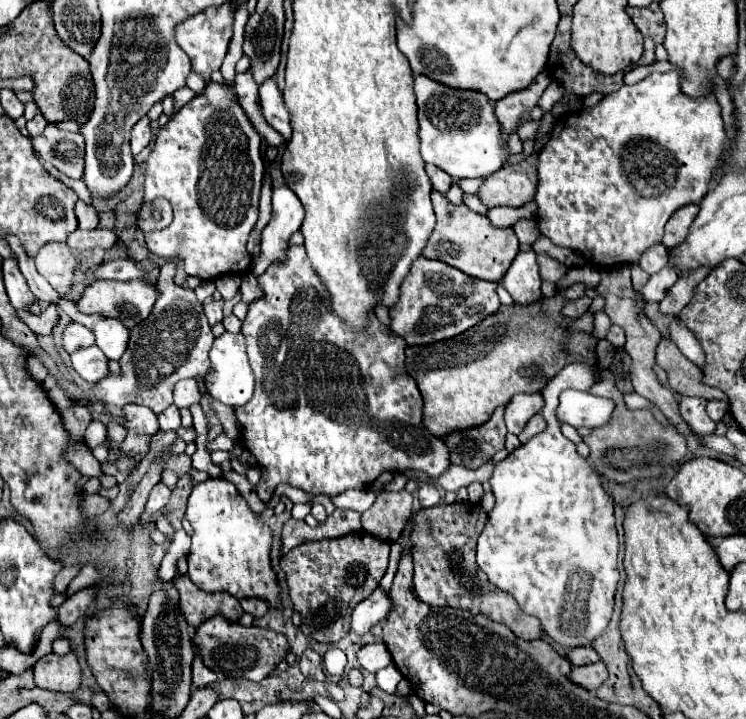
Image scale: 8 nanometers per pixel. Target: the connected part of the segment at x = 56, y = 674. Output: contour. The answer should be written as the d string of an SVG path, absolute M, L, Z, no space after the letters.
M70 651L64 656L50 653L34 665L34 681L40 689L56 693L72 693L80 687L80 667L76 654Z

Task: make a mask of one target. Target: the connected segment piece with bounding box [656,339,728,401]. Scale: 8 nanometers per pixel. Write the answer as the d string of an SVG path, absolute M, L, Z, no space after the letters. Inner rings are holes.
M670 339L660 341L656 359L658 365L662 365L662 369L668 373L668 385L672 387L672 391L678 391L680 395L698 395L704 399L728 401L720 389L712 389L700 383L700 369L692 361L688 361Z

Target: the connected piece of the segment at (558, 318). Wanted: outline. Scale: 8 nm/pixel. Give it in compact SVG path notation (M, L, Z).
M584 283L570 285L564 293L556 293L550 299L540 299L532 305L500 305L496 315L486 317L480 325L464 331L462 335L456 335L452 339L430 343L424 347L408 347L406 349L406 371L408 375L418 383L418 389L424 399L424 427L440 437L446 439L452 431L462 431L466 427L478 427L480 423L486 423L492 415L492 411L498 405L506 405L516 393L538 393L544 389L544 385L568 363L574 361L588 361L594 363L594 347L592 337L586 333L576 333L570 337L568 353L560 351L560 343L566 335L568 323L572 319L562 317L560 309L568 299L584 297Z

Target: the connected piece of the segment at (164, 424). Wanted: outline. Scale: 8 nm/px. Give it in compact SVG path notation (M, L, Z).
M172 404L158 415L160 429L164 431L176 430L181 427L180 410Z

